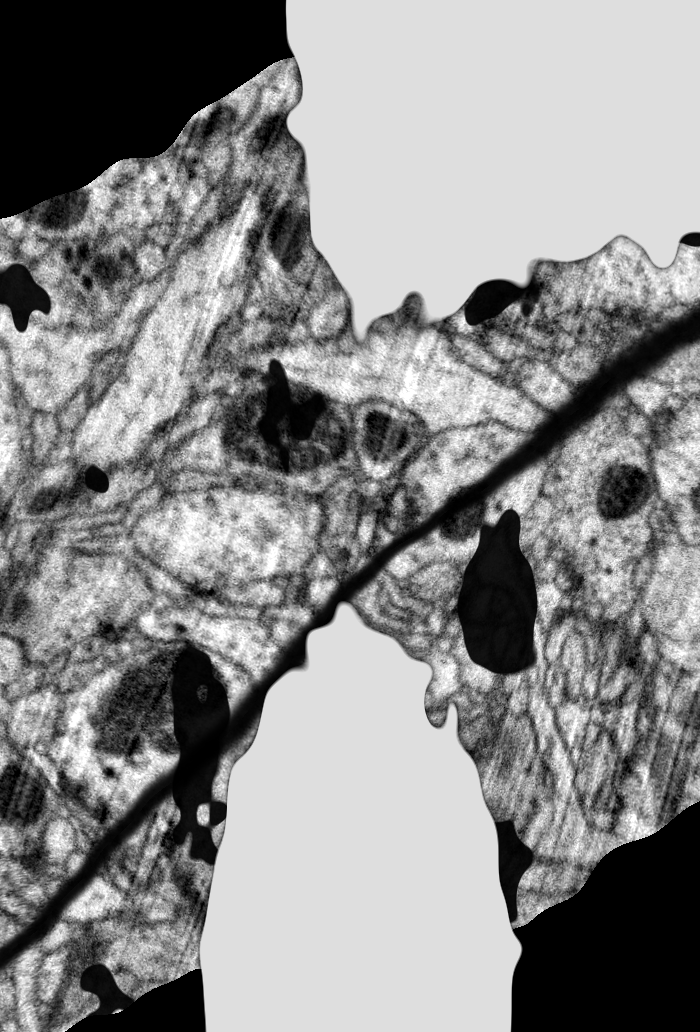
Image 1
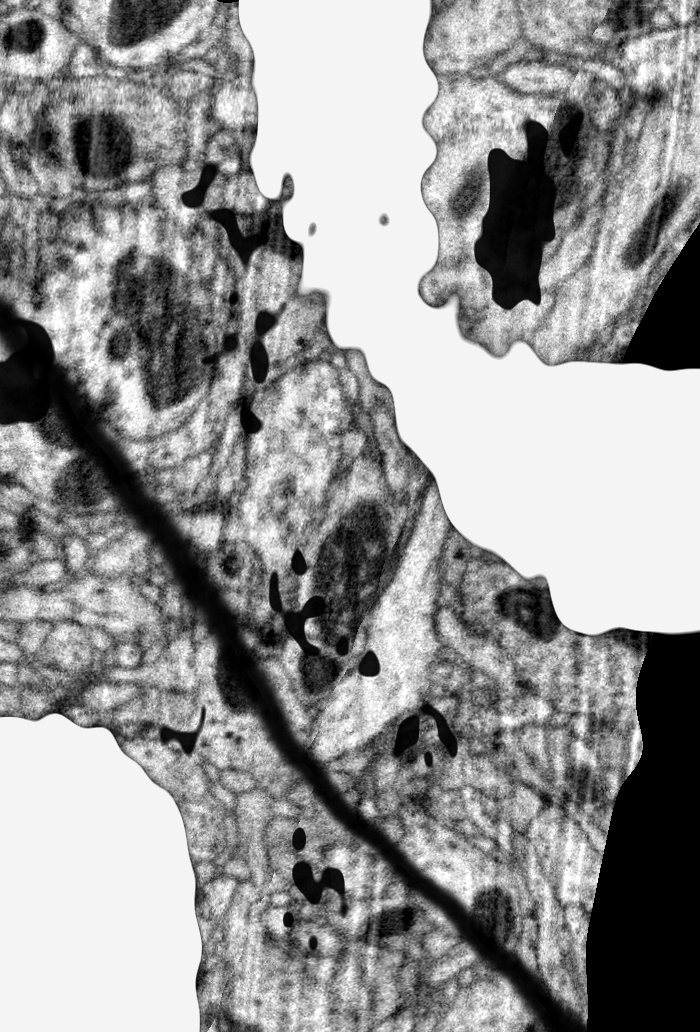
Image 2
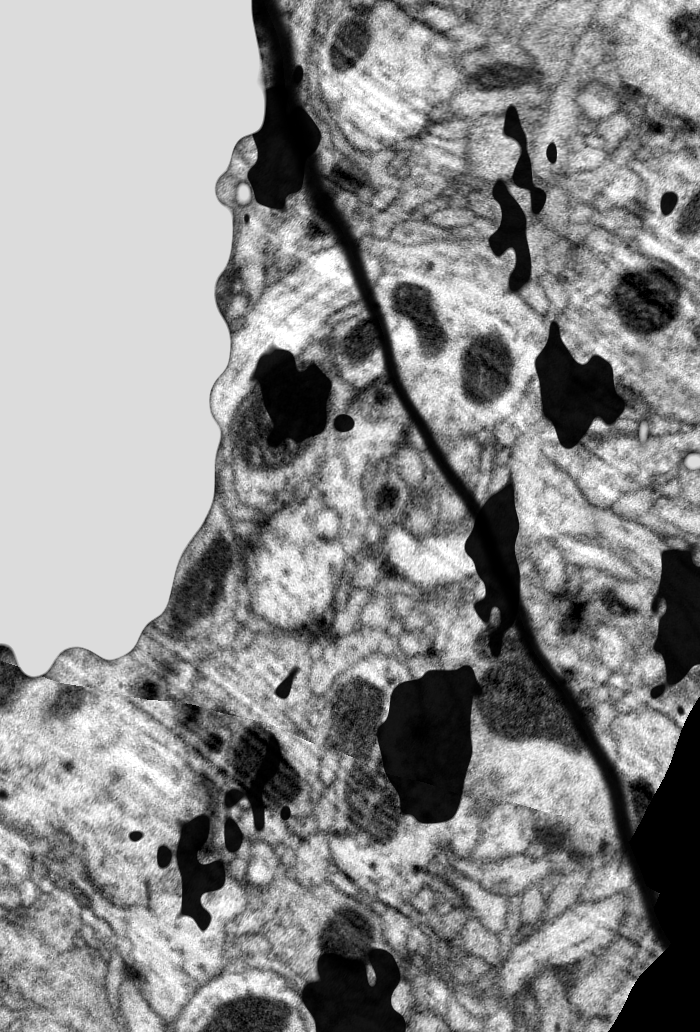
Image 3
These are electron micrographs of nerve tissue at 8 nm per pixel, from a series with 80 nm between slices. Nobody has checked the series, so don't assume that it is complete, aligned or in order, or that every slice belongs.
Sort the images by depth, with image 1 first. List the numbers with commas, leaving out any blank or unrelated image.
1, 2, 3

